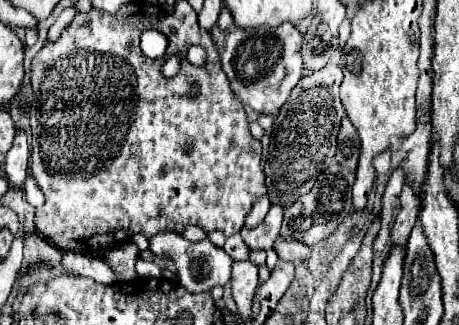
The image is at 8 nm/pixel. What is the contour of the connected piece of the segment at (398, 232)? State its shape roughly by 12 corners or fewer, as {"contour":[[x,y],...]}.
{"contour":[[406,184],[392,244],[406,244],[418,218],[418,196]]}

